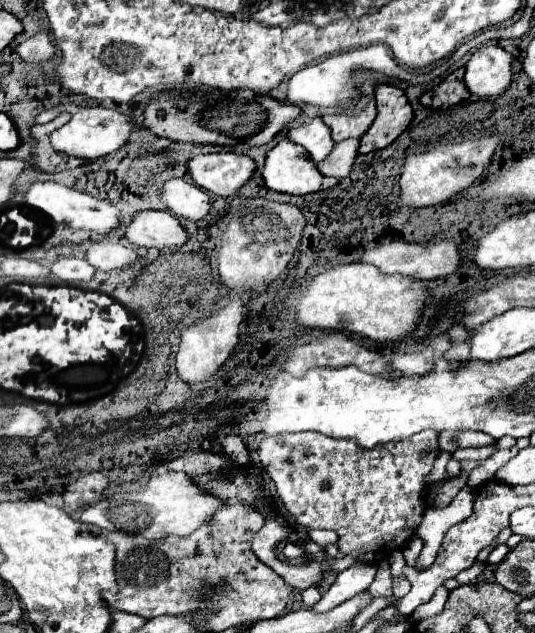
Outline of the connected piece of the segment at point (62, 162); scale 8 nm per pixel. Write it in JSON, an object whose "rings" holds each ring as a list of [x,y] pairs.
{"rings":[[[69,113],[59,114],[55,120],[43,125],[34,125],[31,128],[31,138],[35,140],[33,148],[33,166],[43,172],[61,172],[65,168],[75,168],[79,164],[85,164],[83,158],[73,158],[73,156],[63,156],[55,152],[47,140],[47,132],[51,128],[60,128],[71,119]]]}

